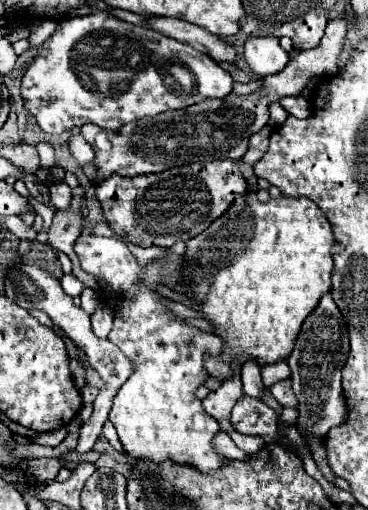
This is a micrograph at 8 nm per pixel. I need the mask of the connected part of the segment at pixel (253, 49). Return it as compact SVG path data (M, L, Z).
M250 37L246 41L244 59L252 75L258 79L280 73L280 69L284 69L290 61L288 53L280 47L276 37Z

